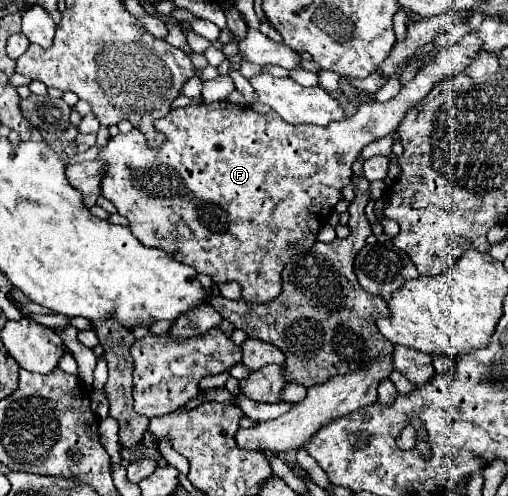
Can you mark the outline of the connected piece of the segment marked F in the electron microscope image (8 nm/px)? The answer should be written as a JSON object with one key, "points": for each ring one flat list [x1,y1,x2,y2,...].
{"points":[[472,31,464,35,460,43,440,49,392,101,360,105,350,119,334,121,326,127,292,125,274,111,260,115,250,107,228,101,188,105,170,111,154,123,156,131,166,135,166,143,160,149,148,149,138,129,126,135,118,133,108,141,98,155,98,159,106,163,106,175,100,185,102,195,130,221,130,229,142,245,166,251,172,259,194,267,198,273,210,275,218,285,228,281,240,283,242,299,248,303,268,303,282,291,282,269,292,259,288,243,296,245,294,251,308,251,318,241,320,227,326,225,334,205,342,201,342,189,352,179,352,163,358,159,360,151,376,139,390,135,400,125,406,111,424,99,436,81,458,75,478,49,480,39,476,39,476,31]]}

